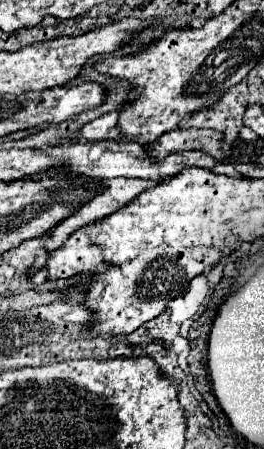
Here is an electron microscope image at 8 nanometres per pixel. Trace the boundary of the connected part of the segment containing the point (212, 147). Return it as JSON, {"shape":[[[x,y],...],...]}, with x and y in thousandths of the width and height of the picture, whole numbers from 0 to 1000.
{"shape":[[[670,285],[640,298],[617,298],[595,316],[564,321],[564,343],[580,343],[580,352],[625,352],[625,343],[663,334],[777,334],[807,352],[837,356],[837,352],[860,352],[860,343],[837,330],[837,307],[845,298],[814,290]]]}

